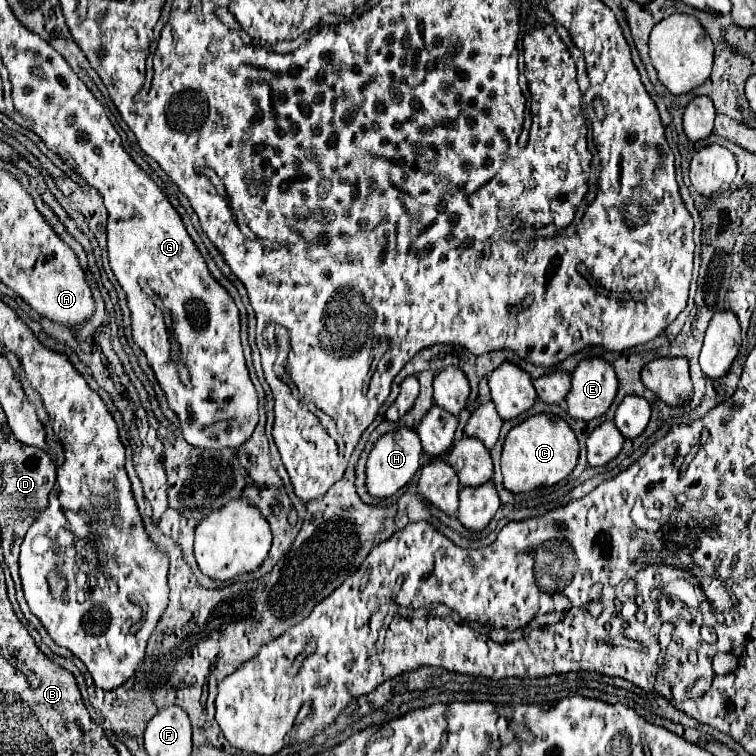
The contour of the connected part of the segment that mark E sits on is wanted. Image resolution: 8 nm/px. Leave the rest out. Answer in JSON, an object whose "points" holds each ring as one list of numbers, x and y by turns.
{"points":[[602,356,582,360,572,372,572,388,566,396,566,410,576,420,594,420,608,410,616,390,616,372]]}

